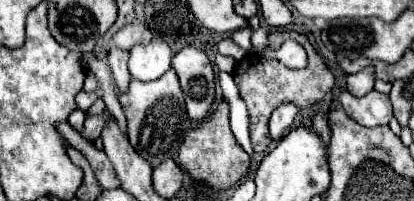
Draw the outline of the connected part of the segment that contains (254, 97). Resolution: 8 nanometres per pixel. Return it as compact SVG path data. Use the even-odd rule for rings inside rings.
M270 32L270 48L276 50L280 48L280 44L288 38L294 38L298 40L306 52L308 52L308 66L306 70L290 70L286 68L284 64L280 64L276 58L270 58L270 60L262 60L254 54L242 58L236 68L234 68L234 82L238 84L240 88L240 96L242 100L246 102L248 106L248 118L250 118L250 138L252 138L252 148L254 152L262 152L270 146L272 138L270 138L270 132L268 132L268 120L270 120L270 114L274 108L278 108L280 104L296 104L300 110L302 108L308 108L308 106L314 106L316 102L320 102L328 92L330 88L334 86L334 76L332 72L328 70L328 66L324 64L324 60L316 54L316 50L312 48L312 44L308 42L308 38L304 34L298 34L298 32Z

